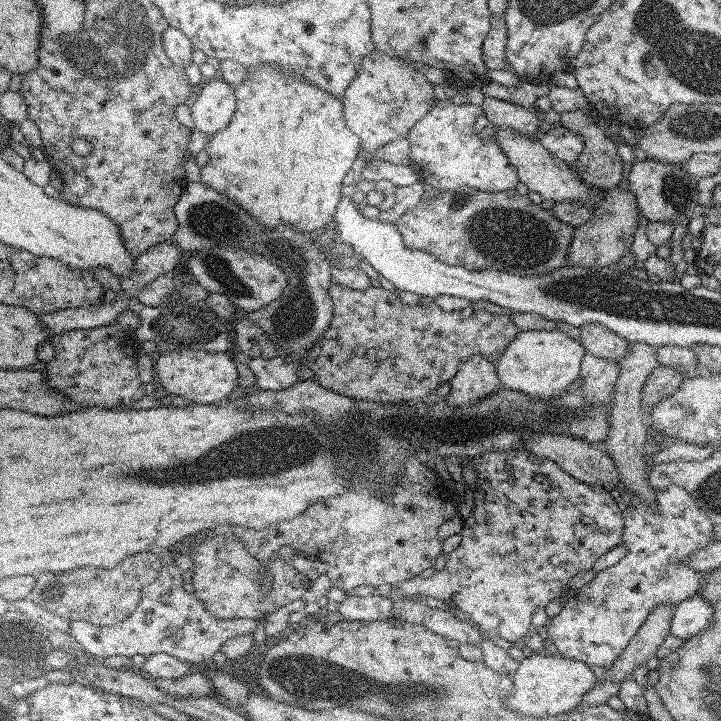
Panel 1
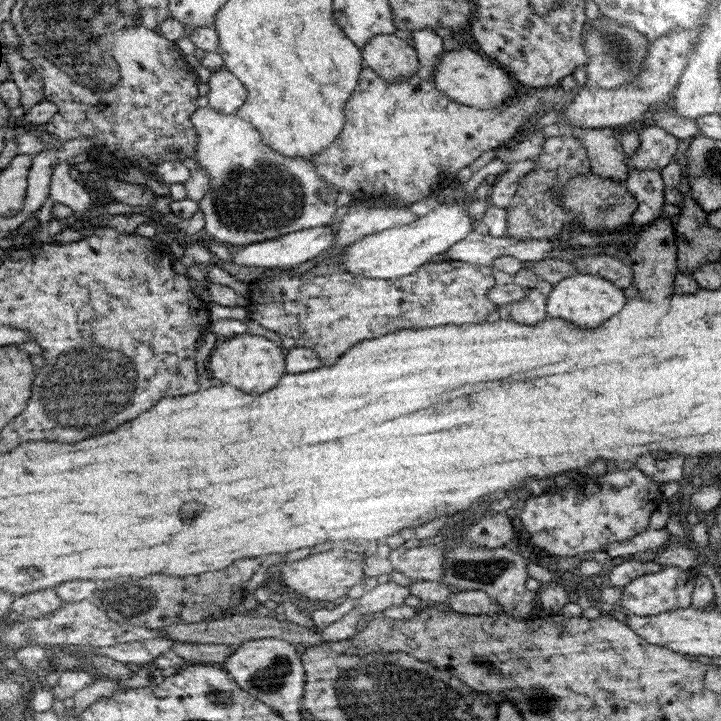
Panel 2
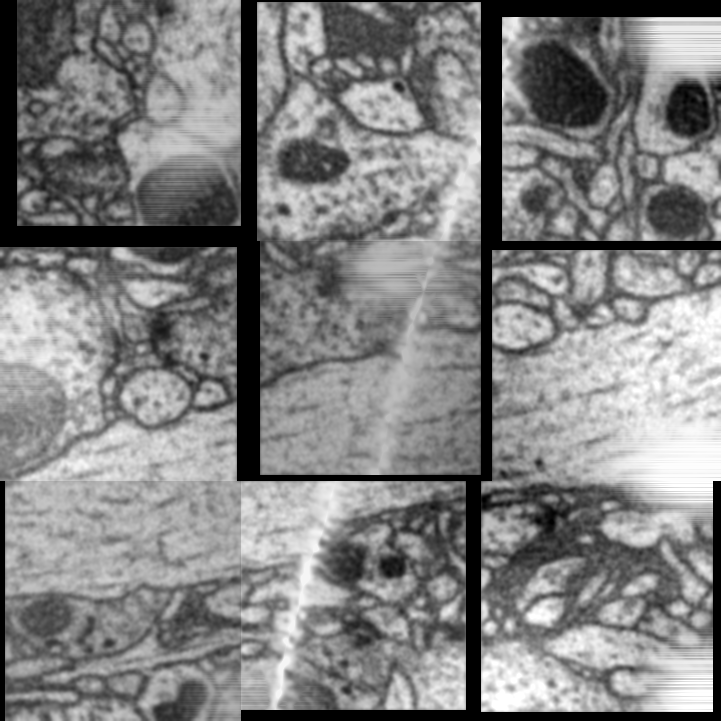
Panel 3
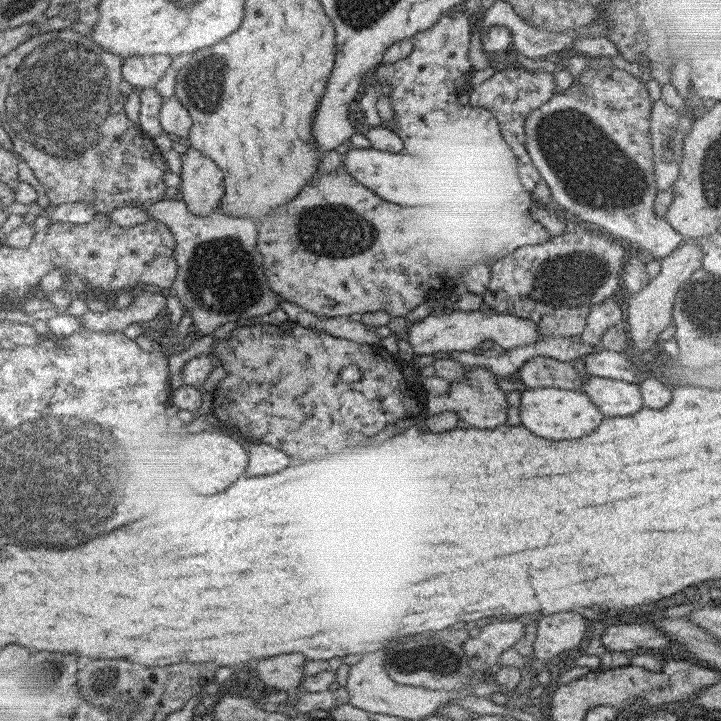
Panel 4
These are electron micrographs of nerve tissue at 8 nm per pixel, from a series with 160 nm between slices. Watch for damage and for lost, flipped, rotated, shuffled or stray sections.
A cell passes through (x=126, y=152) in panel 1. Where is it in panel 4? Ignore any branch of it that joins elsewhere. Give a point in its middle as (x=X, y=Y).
(x=62, y=99)

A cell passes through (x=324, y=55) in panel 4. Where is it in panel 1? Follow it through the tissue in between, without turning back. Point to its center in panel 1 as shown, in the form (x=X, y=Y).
(x=284, y=158)

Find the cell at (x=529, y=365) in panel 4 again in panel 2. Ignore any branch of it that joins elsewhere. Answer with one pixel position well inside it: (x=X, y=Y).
(x=612, y=269)

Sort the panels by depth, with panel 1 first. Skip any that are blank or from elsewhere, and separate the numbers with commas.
1, 2, 3, 4

